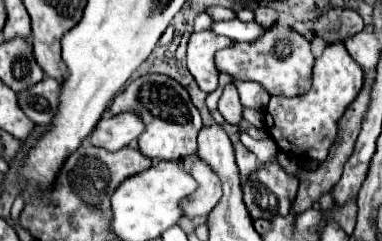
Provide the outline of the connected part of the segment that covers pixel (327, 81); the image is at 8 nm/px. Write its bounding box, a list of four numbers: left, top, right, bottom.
[265,43,363,161]

